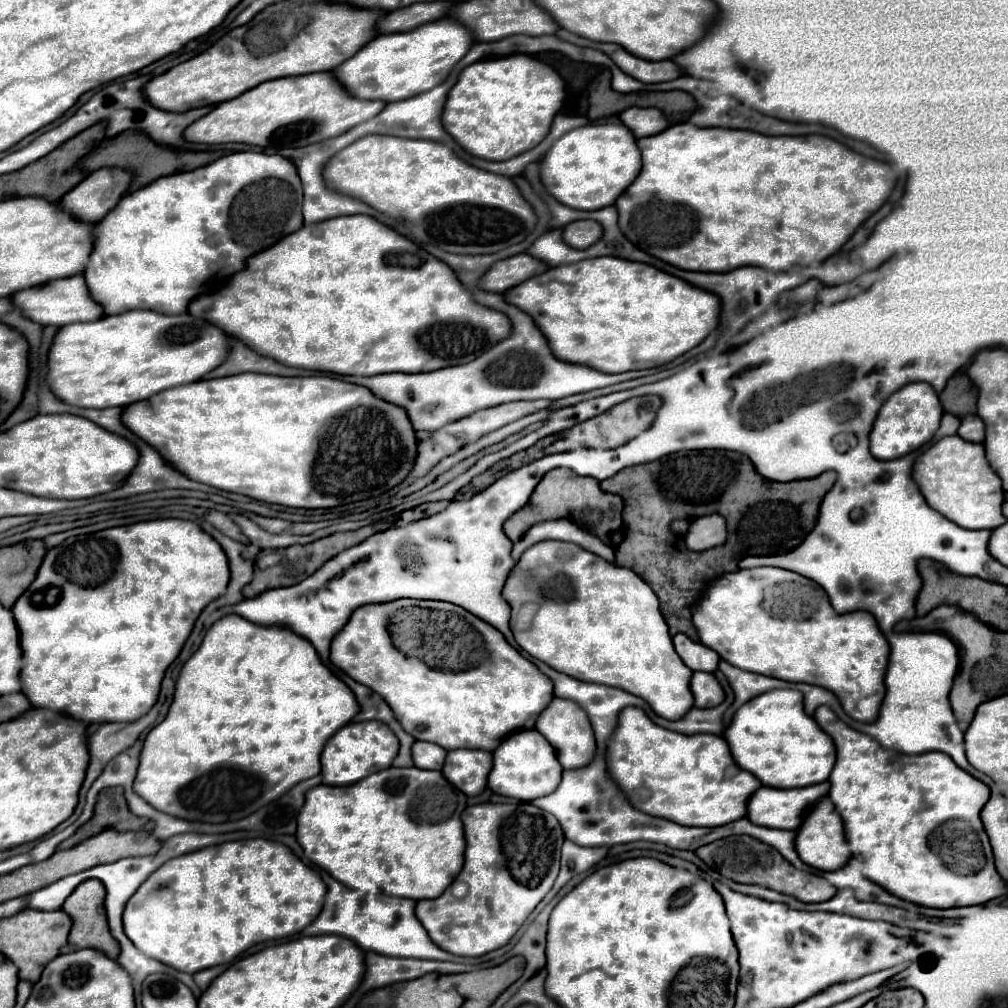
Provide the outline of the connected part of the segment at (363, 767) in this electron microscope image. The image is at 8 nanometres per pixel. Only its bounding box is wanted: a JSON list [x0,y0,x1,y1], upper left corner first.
[322,721,398,785]

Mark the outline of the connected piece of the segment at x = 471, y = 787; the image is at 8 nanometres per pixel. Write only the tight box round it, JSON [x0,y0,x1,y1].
[442,749,492,797]

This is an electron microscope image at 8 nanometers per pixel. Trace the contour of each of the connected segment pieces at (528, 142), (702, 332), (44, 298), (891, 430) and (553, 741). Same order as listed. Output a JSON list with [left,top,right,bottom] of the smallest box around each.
[[442,55,564,161],[504,257,720,373],[10,275,102,327],[870,383,942,459],[536,697,596,769]]

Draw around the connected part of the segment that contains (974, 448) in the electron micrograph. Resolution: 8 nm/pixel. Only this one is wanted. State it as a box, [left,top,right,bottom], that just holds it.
[912,435,1006,529]

